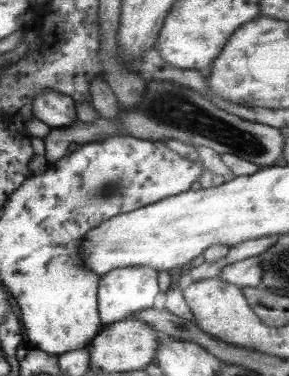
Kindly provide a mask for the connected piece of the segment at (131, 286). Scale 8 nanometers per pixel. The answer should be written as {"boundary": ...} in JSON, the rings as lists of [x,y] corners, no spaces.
{"boundary":[[[152,267],[119,268],[103,274],[100,280],[98,300],[100,301],[101,323],[109,326],[120,323],[121,320],[134,316],[134,312],[141,313],[152,308],[158,290],[158,274]]]}

